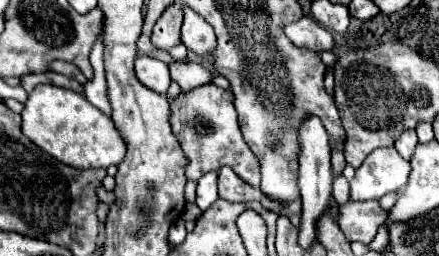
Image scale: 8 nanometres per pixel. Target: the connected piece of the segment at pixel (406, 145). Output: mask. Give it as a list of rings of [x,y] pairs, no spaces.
[[[405,132],[405,134],[401,134],[401,138],[395,142],[397,152],[399,152],[405,160],[411,160],[411,156],[413,156],[413,152],[415,152],[415,146],[417,146],[417,134],[415,134],[415,132]]]

